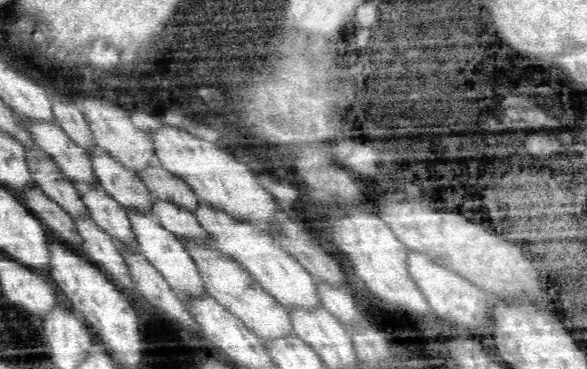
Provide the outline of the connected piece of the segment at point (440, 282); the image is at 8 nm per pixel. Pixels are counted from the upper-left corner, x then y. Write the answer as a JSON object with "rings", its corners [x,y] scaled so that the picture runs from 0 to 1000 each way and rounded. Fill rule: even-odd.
{"rings":[[[698,680],[695,705],[702,748],[746,856],[785,889],[796,889],[809,905],[836,905],[840,889],[843,897],[848,894],[848,873],[842,862],[843,835],[840,835],[845,821],[813,772],[782,748],[777,737],[741,715],[733,694],[714,683]]]}

